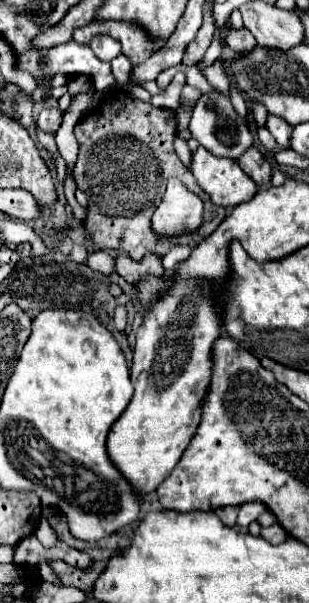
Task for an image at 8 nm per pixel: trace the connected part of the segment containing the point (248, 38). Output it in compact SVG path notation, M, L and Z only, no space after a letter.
M228 26L224 40L226 40L226 44L228 44L236 54L238 54L238 50L252 50L252 48L256 46L254 36L252 36L250 30L246 30L246 28L236 30L236 28Z

